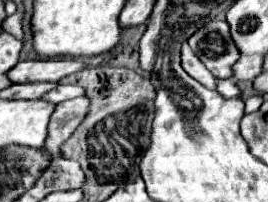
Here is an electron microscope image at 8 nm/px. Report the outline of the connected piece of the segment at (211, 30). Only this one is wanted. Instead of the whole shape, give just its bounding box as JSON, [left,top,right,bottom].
[188,21,240,79]

